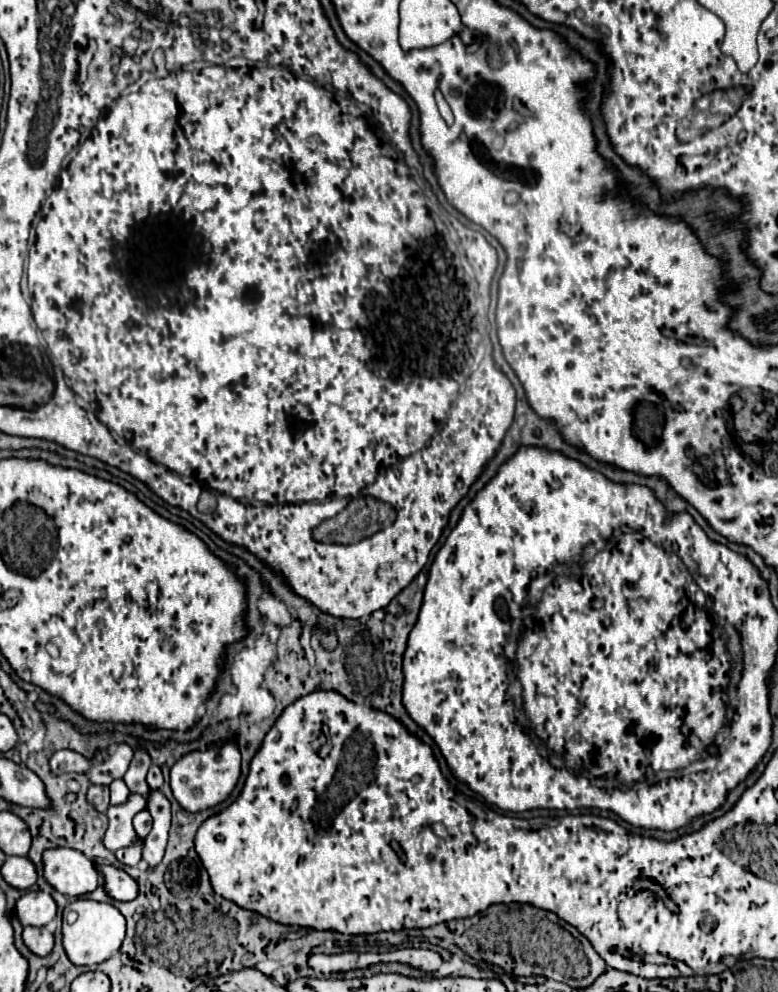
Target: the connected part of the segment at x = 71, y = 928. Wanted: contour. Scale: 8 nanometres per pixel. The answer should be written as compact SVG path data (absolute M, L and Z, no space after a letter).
M75 900L63 910L63 948L67 958L77 966L91 966L105 962L119 952L125 938L125 918L111 904L95 900Z

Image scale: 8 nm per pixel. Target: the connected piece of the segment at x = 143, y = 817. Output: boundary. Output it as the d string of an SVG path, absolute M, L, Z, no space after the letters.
M147 808L135 815L133 827L137 834L137 840L145 840L151 831L151 814Z

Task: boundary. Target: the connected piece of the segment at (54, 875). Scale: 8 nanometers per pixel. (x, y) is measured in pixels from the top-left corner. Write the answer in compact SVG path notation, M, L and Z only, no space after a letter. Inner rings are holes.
M51 848L43 852L43 878L65 896L83 896L99 886L93 860L71 848Z

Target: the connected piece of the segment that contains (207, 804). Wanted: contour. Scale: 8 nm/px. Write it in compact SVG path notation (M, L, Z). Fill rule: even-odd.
M229 740L221 748L209 746L205 752L191 752L183 756L171 768L171 790L181 808L185 808L187 812L201 812L225 802L231 796L239 776L241 776L241 754L235 740ZM193 788L199 788L201 796L193 796L191 794Z

